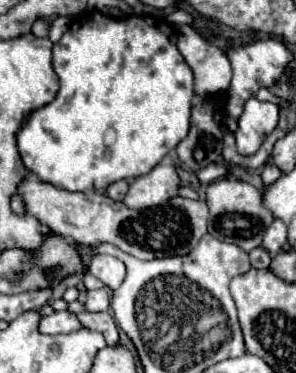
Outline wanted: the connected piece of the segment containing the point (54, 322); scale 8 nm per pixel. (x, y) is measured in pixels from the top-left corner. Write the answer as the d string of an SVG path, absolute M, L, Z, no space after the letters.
M59 311L59 313L53 313L49 317L41 317L41 323L39 323L39 331L49 333L49 335L71 333L79 327L81 327L81 323L79 323L77 315L73 315L69 311Z

